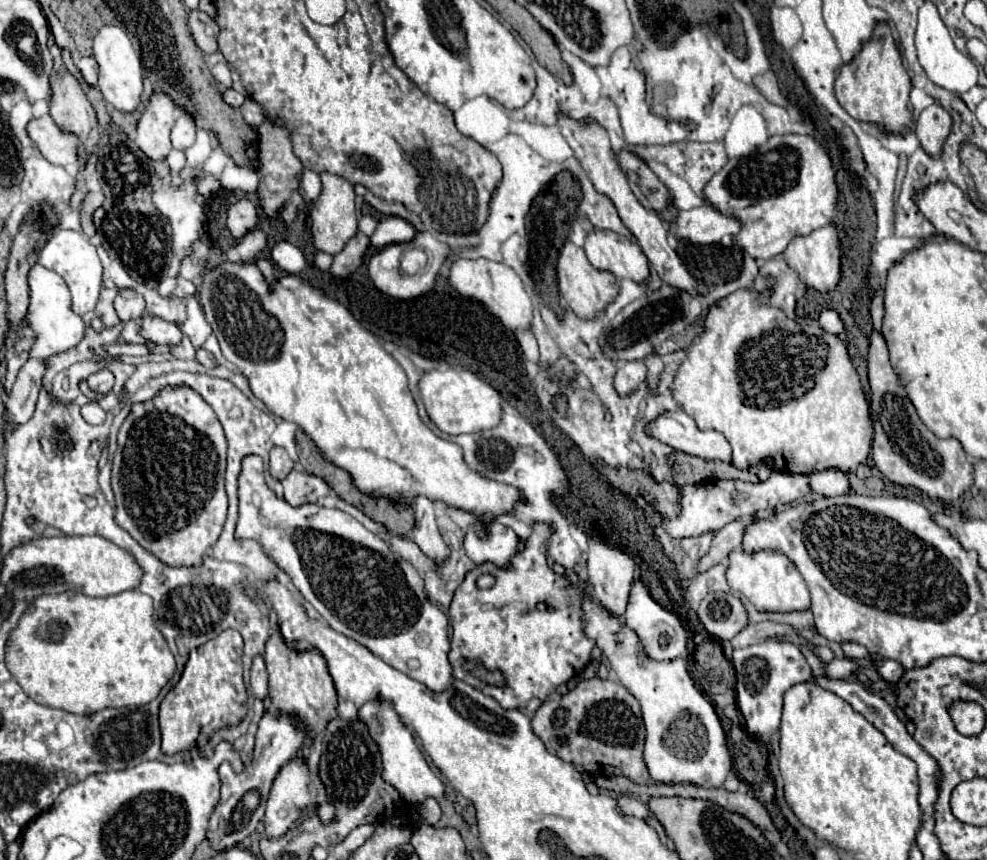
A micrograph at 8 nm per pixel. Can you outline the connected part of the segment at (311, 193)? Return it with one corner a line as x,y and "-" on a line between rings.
304,169
304,171
300,173
300,183
302,183
302,187
304,187
308,199
314,201
314,199
318,197
320,185
322,185
322,183
320,183
320,175
314,173
314,171
310,171
310,169

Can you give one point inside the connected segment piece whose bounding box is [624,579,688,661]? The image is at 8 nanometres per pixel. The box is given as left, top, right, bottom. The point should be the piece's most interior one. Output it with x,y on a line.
661,631

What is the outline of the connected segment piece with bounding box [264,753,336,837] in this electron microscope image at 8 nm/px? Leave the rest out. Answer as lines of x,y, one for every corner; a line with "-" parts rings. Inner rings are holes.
296,753
276,775
272,789
270,789
270,797
266,803
266,815
264,815
264,827
266,827
266,835
268,837
282,837
294,823
302,821
306,813
316,811
320,821
324,825
332,823
336,819
336,809
334,805
328,801
326,795
326,787
320,781
320,775
316,773
314,777
310,777
310,765
308,761

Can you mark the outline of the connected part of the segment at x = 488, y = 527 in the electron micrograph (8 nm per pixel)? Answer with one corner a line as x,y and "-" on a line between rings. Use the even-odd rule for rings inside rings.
478,519
478,523
470,525
464,537
464,549
468,557
476,563
494,563
500,569
506,569
516,555
518,537
510,527
504,527
500,523
484,523

